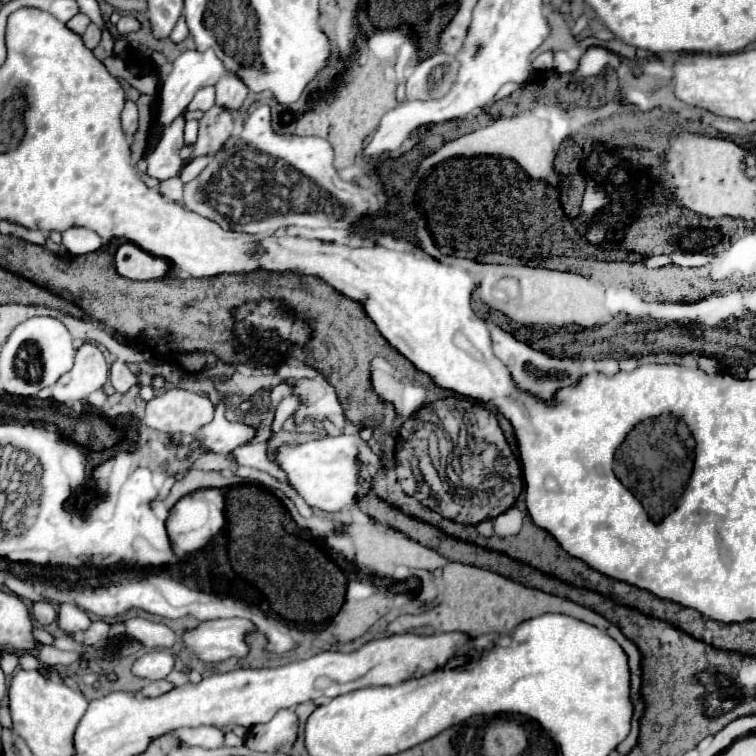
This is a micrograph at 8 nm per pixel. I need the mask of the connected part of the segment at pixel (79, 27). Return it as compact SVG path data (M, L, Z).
M77 13L71 21L67 21L67 27L71 31L75 31L77 35L83 35L85 29L87 29L87 25L89 25L89 17L85 13Z

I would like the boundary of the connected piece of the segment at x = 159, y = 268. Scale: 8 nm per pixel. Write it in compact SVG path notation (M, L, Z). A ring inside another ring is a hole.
M131 243L119 245L113 255L113 261L115 261L115 271L121 277L135 281L163 279L171 271L169 261L163 261L161 257L151 257L151 253L143 253L143 249Z

